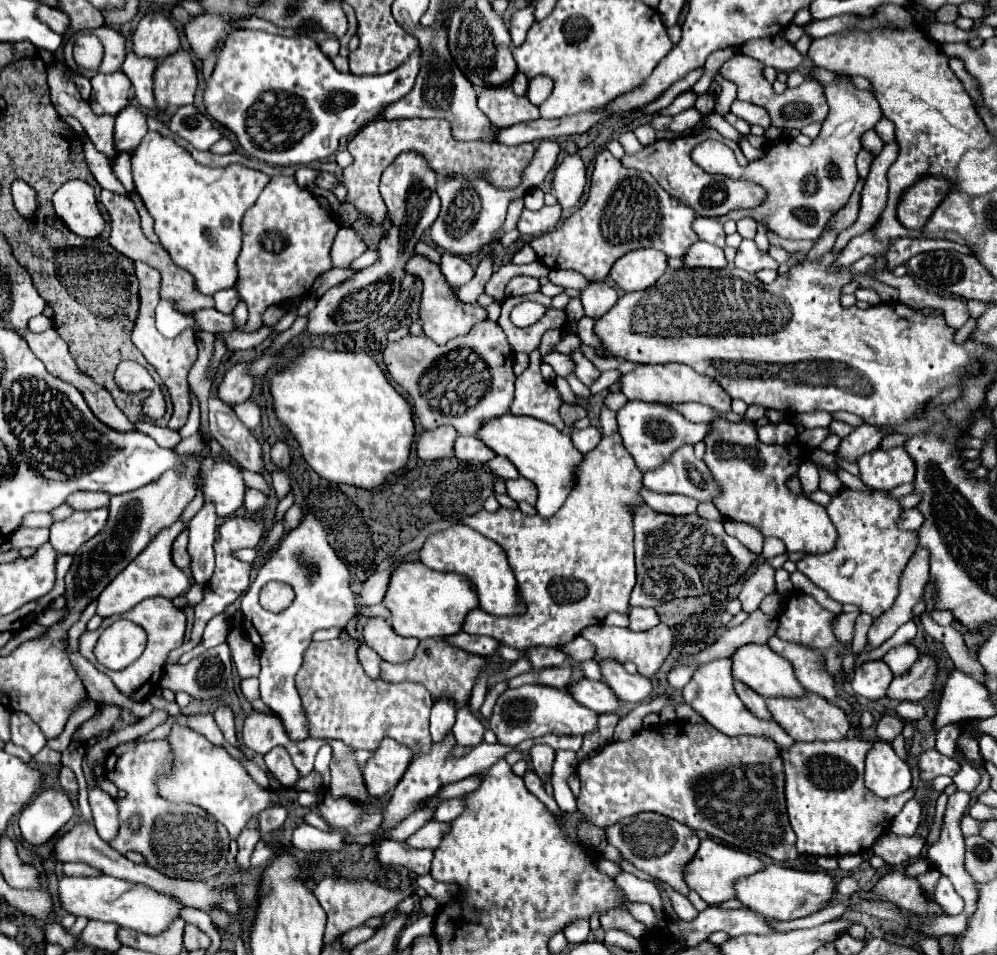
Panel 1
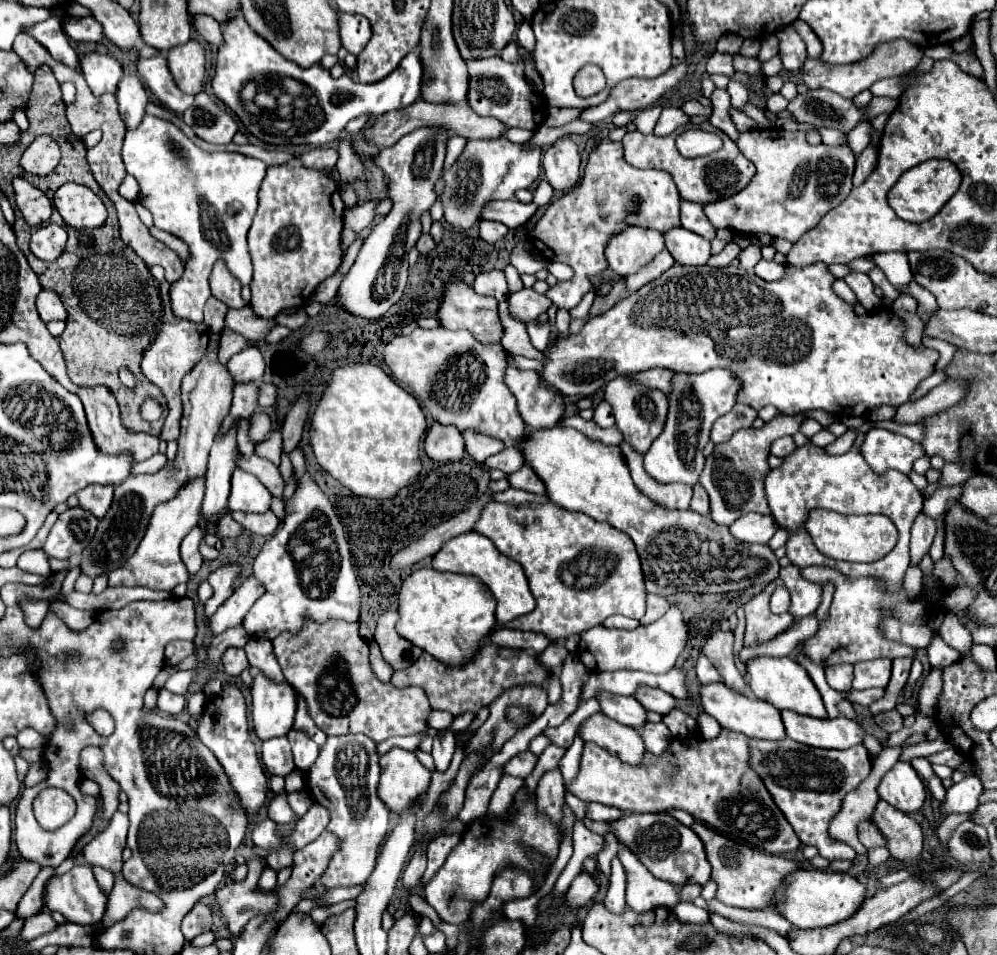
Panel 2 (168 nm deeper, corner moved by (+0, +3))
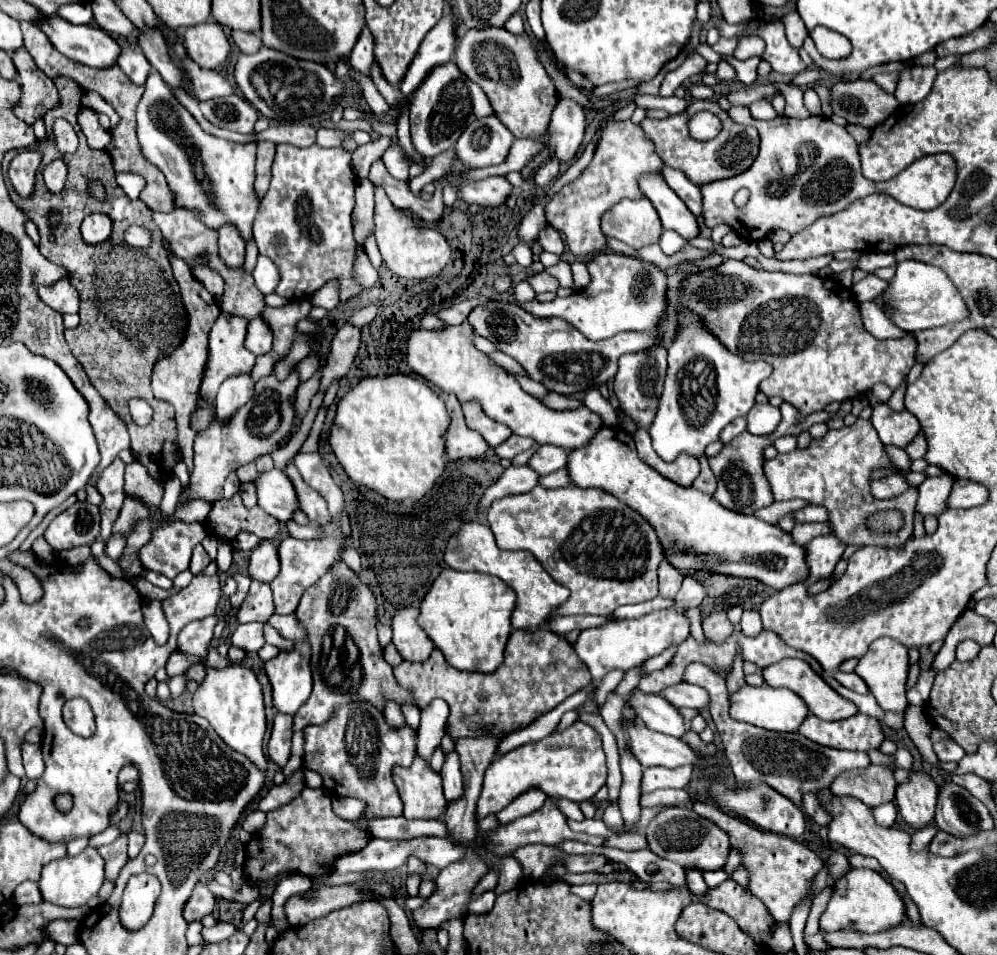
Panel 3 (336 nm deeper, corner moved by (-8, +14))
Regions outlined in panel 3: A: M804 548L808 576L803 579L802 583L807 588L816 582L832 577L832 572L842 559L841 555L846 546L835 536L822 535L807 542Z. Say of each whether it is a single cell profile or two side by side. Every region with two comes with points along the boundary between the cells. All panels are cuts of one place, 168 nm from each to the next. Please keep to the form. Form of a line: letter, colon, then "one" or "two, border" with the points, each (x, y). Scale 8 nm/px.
A: one

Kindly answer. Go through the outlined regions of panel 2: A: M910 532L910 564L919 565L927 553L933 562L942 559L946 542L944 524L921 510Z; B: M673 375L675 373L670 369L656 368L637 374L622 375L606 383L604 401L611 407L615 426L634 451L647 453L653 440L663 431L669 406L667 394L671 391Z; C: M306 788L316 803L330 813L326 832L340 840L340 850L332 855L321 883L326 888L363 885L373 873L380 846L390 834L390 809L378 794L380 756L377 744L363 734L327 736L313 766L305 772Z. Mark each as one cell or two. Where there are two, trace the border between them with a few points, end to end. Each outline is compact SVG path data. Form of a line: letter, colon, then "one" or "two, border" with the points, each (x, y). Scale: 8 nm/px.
A: two, border (939, 522), (934, 537), (928, 552)
B: two, border (628, 375), (639, 382), (656, 387), (666, 394)
C: one

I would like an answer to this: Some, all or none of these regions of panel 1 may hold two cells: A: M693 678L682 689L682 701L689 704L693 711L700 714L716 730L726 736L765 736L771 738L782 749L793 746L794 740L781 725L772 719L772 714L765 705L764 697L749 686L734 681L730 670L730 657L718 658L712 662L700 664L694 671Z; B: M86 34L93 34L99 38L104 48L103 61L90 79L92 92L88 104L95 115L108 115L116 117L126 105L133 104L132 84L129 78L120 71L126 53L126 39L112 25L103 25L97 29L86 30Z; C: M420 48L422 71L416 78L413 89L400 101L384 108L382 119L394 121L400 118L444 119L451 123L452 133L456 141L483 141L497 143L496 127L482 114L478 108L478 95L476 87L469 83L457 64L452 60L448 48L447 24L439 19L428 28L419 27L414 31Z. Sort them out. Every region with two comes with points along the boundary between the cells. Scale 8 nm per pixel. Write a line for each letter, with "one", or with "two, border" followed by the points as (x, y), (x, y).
A: two, border (734, 681), (734, 692), (740, 701), (755, 716), (772, 719)
B: two, border (119, 71), (96, 73), (92, 76)
C: one

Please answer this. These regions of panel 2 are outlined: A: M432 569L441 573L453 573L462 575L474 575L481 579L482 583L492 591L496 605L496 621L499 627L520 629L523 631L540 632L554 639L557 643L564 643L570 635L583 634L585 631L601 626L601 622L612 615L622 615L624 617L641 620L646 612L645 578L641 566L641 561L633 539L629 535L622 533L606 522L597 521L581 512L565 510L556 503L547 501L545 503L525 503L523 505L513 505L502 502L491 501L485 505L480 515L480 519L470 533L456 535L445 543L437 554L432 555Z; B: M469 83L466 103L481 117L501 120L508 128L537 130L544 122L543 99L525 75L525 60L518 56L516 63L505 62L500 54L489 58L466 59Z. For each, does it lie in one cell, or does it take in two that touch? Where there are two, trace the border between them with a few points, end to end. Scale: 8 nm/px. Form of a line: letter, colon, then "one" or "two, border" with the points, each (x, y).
A: two, border (474, 529), (522, 567), (529, 590), (536, 602), (532, 610), (503, 626)
B: one

